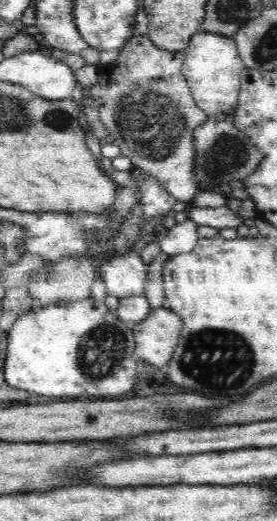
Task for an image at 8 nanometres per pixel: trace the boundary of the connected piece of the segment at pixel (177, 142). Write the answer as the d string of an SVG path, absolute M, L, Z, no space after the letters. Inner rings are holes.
M147 35L133 36L119 49L117 60L99 65L98 82L85 90L98 107L101 122L109 130L109 139L120 149L120 155L129 157L133 167L141 168L155 178L171 196L182 201L192 201L201 189L193 176L195 165L195 129L207 121L207 114L196 106L189 84L182 75L184 51L163 51Z

